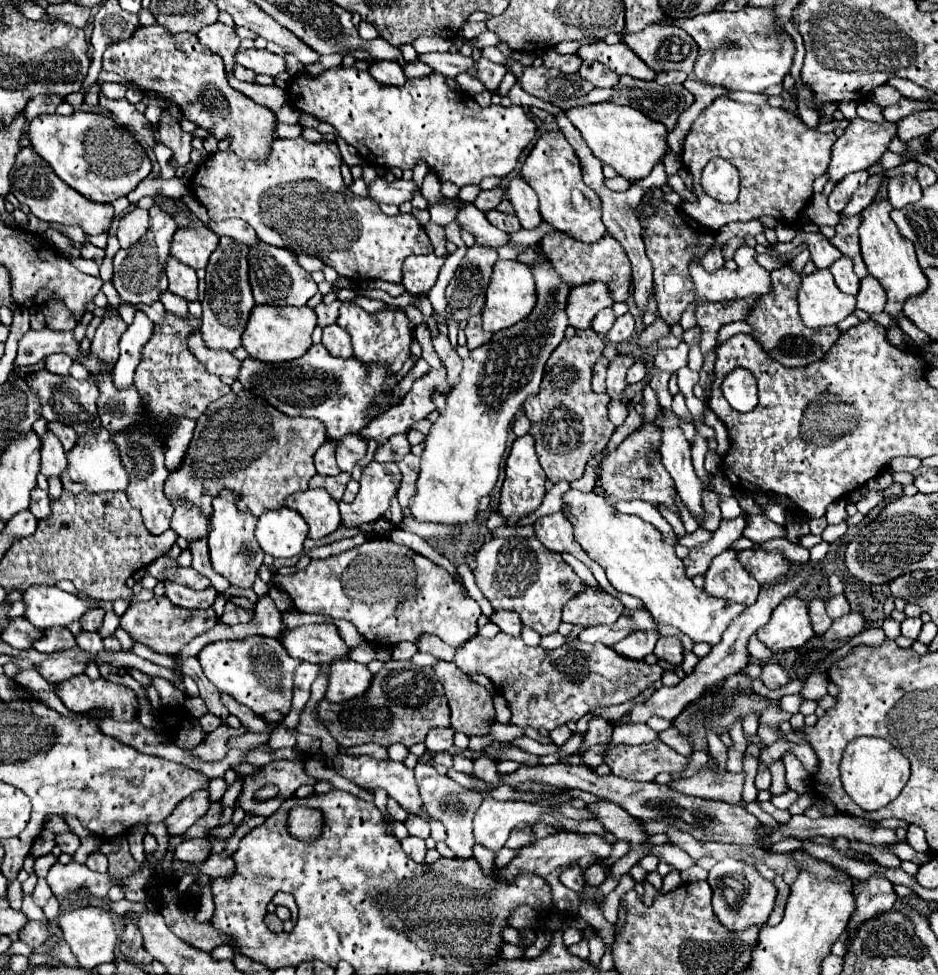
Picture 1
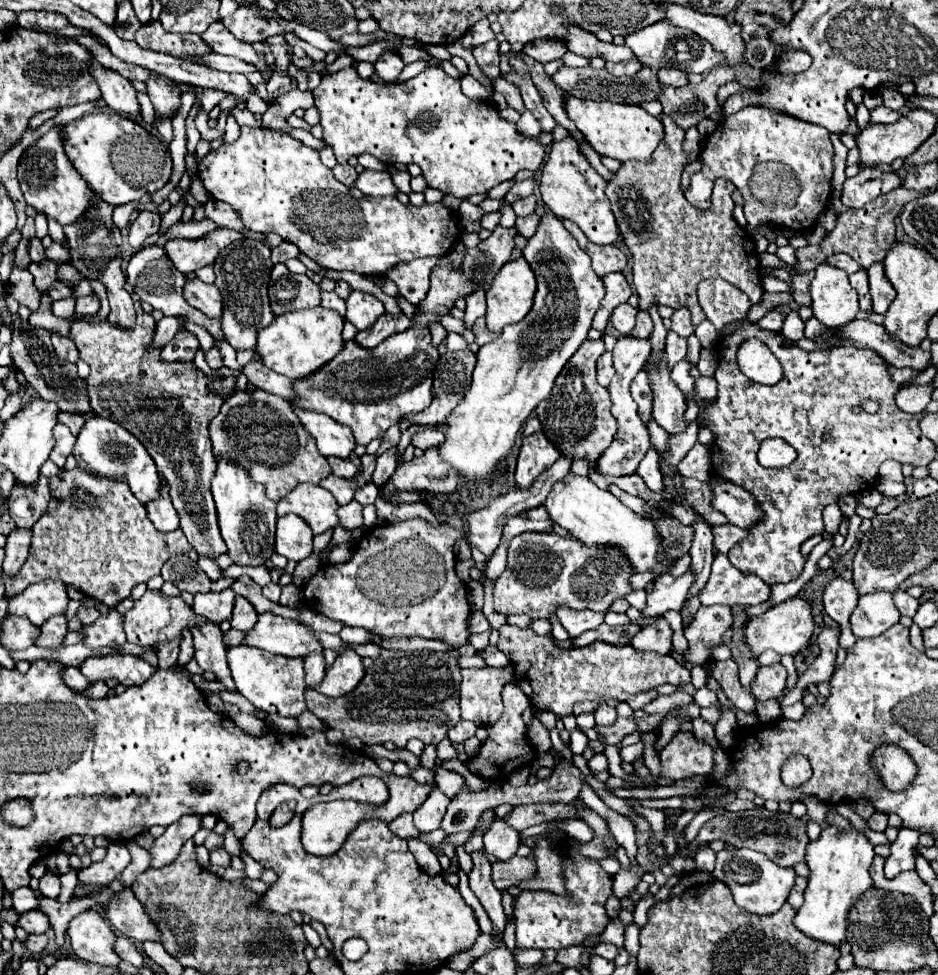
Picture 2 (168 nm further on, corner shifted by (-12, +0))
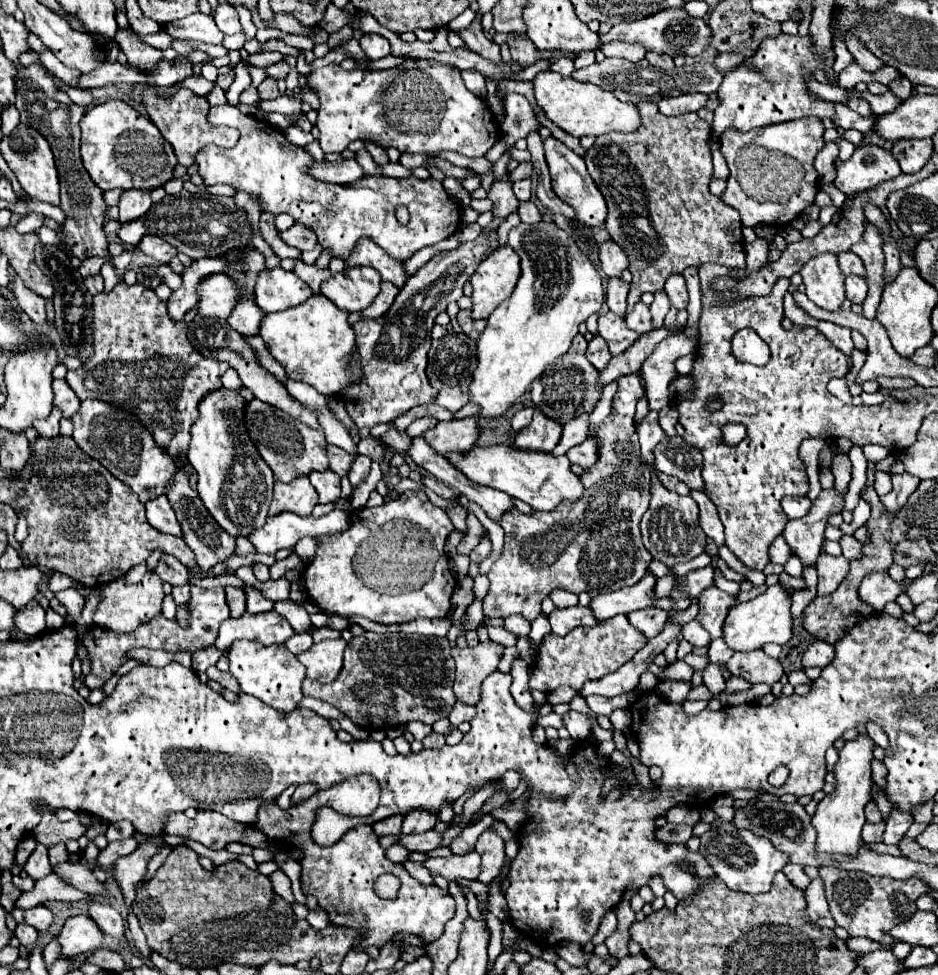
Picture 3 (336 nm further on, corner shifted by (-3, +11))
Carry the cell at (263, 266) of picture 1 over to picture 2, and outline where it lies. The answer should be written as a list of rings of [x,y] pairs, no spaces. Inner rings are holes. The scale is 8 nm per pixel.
[[[274,265],[268,295],[274,315],[284,315],[298,309],[312,309],[320,305],[320,287],[306,275],[290,273],[286,265]]]

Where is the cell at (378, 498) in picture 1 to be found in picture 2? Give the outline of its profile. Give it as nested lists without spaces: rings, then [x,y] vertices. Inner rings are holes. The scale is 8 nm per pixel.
[[[430,447],[424,451],[422,457],[402,461],[402,465],[384,485],[384,499],[392,495],[392,491],[396,489],[450,495],[456,491],[458,479],[460,479],[458,471],[440,457],[438,447]]]

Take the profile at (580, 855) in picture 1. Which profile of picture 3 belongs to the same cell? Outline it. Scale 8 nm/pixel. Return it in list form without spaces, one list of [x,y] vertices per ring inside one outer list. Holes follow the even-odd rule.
[[[473,850],[463,856],[449,856],[449,858],[427,858],[425,868],[431,874],[441,874],[445,880],[457,880],[457,878],[467,878],[467,880],[477,880],[479,876],[479,854]]]

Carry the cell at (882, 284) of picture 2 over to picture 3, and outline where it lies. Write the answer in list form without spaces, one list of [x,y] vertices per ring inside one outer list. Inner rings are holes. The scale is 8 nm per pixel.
[[[867,224],[867,230],[863,234],[863,242],[855,244],[851,252],[855,252],[863,264],[865,264],[865,282],[869,284],[869,294],[863,302],[863,316],[875,318],[877,304],[881,300],[881,290],[885,286],[883,274],[885,274],[885,256],[881,250],[881,234],[873,224]]]

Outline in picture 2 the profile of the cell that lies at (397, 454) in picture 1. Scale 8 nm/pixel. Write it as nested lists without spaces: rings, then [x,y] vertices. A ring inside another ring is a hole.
[[[388,449],[386,453],[382,453],[376,461],[376,469],[372,473],[372,483],[374,485],[384,485],[386,479],[394,471],[394,463],[396,463],[396,449]]]

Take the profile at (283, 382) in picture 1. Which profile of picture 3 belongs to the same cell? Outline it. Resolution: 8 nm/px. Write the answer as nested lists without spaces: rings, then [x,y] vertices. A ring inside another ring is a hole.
[[[495,232],[487,240],[477,238],[465,242],[457,250],[435,254],[407,280],[385,316],[377,320],[363,318],[353,326],[357,342],[355,354],[361,358],[363,380],[347,386],[339,398],[357,428],[373,428],[379,422],[393,422],[415,404],[431,402],[435,398],[437,392],[425,374],[427,352],[431,348],[431,328],[437,314],[445,312],[449,302],[463,296],[463,284],[493,250],[497,250]]]

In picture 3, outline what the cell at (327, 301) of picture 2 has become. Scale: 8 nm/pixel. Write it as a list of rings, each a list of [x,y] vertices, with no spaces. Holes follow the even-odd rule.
[[[301,260],[297,262],[295,270],[293,270],[301,280],[305,280],[311,288],[313,288],[313,294],[319,294],[319,288],[321,288],[321,282],[327,280],[331,276],[331,272],[325,268],[325,270],[319,270],[315,266],[309,266],[309,264],[303,264]]]

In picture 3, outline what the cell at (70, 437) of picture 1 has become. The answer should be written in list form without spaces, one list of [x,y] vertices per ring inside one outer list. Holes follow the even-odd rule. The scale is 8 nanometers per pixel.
[[[53,380],[53,392],[55,392],[53,404],[63,412],[65,418],[71,418],[79,410],[77,394],[67,386],[65,380]]]

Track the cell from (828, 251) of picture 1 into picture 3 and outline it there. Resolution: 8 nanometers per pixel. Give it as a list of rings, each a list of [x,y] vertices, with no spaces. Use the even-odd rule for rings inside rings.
[[[839,252],[837,254],[839,258],[839,264],[841,264],[841,270],[845,274],[857,274],[857,276],[865,276],[865,268],[863,268],[863,262],[859,260],[857,254],[853,252]]]

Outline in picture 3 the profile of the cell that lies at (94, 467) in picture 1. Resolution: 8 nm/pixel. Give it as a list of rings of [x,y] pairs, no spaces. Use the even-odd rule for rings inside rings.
[[[85,400],[81,402],[81,410],[73,414],[73,438],[79,448],[99,460],[115,478],[129,484],[131,490],[139,496],[141,502],[147,502],[159,494],[165,494],[165,484],[171,480],[175,472],[173,460],[153,442],[151,434],[135,420],[135,416],[113,410],[109,404],[101,400]]]

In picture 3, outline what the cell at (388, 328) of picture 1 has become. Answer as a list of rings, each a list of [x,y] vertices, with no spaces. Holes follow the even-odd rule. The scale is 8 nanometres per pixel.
[[[345,268],[321,284],[321,294],[337,308],[347,312],[361,312],[379,294],[381,278],[373,268]]]

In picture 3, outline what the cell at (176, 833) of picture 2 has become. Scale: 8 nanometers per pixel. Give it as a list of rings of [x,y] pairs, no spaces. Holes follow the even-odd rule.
[[[163,834],[151,836],[147,842],[139,844],[139,848],[133,854],[123,856],[123,858],[119,858],[115,862],[113,870],[115,870],[115,876],[117,876],[117,884],[123,890],[123,896],[125,896],[125,904],[127,906],[131,906],[131,902],[135,898],[135,884],[147,874],[149,860],[155,854],[159,854],[161,848],[165,848]]]

